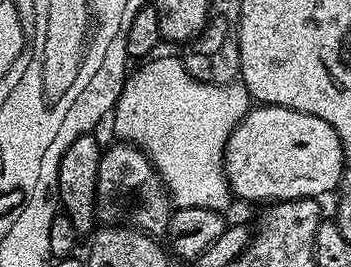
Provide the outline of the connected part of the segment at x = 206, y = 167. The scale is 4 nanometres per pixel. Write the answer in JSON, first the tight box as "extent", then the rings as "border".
{"extent":[113,55,253,212],"border":[[[163,55],[160,59],[151,57],[142,64],[140,71],[132,70],[128,74],[127,80],[124,82],[124,88],[121,89],[121,97],[115,103],[113,112],[113,120],[115,119],[115,139],[131,143],[134,147],[144,151],[151,158],[151,164],[159,170],[159,175],[163,178],[163,185],[167,188],[167,193],[171,197],[171,202],[176,208],[180,207],[200,207],[201,209],[213,209],[214,211],[226,212],[226,207],[233,203],[231,186],[227,183],[227,172],[223,170],[223,154],[227,148],[229,137],[233,133],[235,126],[247,116],[248,111],[253,106],[253,100],[246,87],[242,82],[232,81],[230,83],[206,83],[205,81],[197,81],[185,69],[182,58],[171,55]]]}

